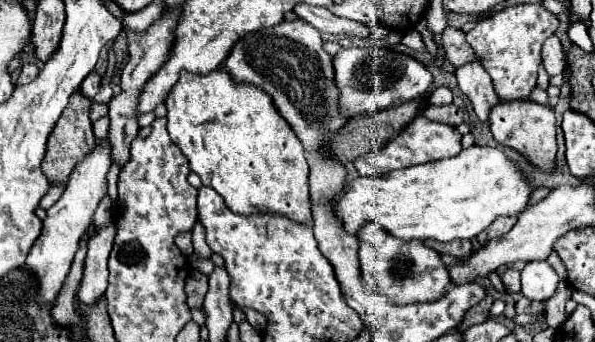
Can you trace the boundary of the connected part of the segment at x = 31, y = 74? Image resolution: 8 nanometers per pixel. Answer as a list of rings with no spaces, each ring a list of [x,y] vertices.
[[[24,63],[24,65],[22,65],[22,71],[20,71],[20,75],[18,75],[16,85],[26,85],[26,83],[34,81],[36,75],[38,75],[38,67],[32,65],[32,63]]]

